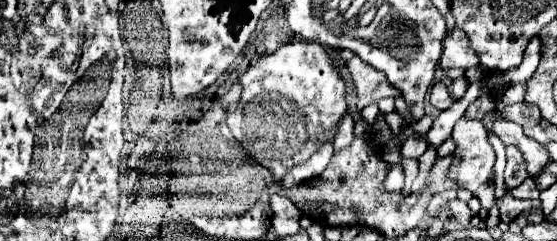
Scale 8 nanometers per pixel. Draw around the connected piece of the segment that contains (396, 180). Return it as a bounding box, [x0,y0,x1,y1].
[385,163,403,191]

